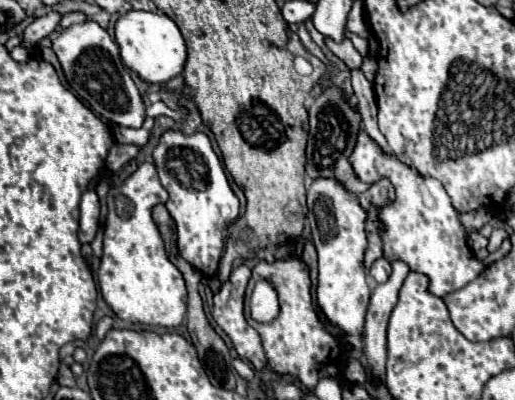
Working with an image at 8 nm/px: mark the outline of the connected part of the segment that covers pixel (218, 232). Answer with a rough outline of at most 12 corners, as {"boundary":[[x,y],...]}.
{"boundary":[[201,132],[153,158],[181,256],[213,276],[239,200]]}

